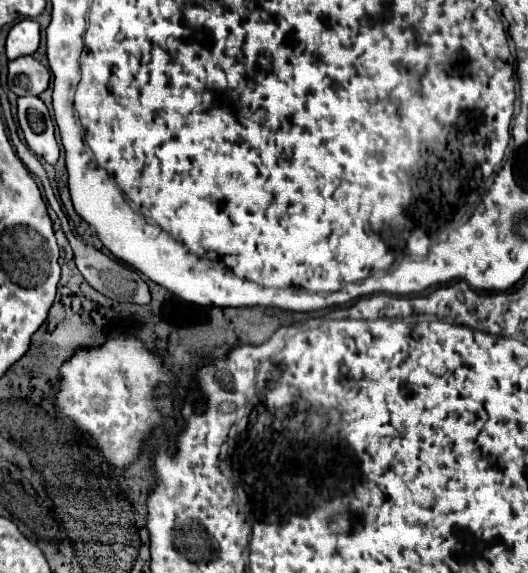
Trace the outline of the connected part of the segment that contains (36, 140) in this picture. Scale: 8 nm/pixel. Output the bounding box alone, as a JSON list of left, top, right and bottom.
[17,96,59,164]

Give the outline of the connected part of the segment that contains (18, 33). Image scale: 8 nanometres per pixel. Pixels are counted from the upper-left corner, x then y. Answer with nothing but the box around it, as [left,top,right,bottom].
[7,20,39,60]

